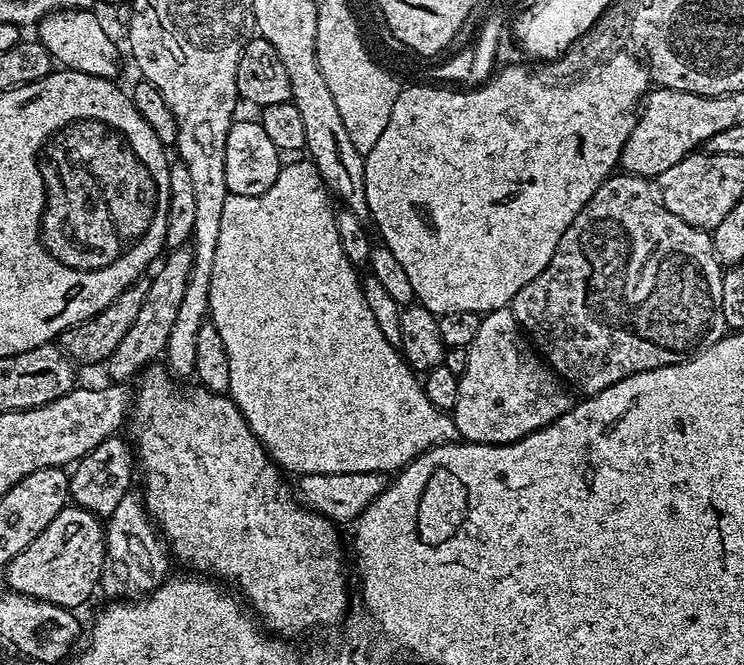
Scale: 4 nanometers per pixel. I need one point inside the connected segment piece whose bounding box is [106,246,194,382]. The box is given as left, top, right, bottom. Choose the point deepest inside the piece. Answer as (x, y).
(149, 335)

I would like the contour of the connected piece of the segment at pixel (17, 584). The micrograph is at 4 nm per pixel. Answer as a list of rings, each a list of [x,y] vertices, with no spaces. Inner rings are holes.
[[[65,506],[56,515],[54,522],[50,522],[50,526],[46,526],[46,530],[42,530],[42,534],[38,534],[38,538],[34,538],[34,542],[30,542],[30,546],[22,550],[22,554],[15,556],[3,572],[5,578],[8,579],[5,580],[7,587],[16,592],[21,592],[24,596],[32,596],[36,600],[57,604],[69,610],[76,610],[79,609],[79,604],[84,604],[92,595],[97,595],[103,565],[104,524],[101,517],[75,506]]]

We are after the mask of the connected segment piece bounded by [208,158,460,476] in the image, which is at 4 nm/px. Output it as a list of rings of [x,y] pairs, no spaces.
[[[296,158],[293,160],[296,160],[293,164],[285,163],[281,167],[278,174],[278,182],[274,186],[270,186],[270,190],[266,190],[266,194],[258,194],[257,196],[234,196],[229,194],[226,198],[226,206],[222,206],[222,227],[218,230],[218,250],[214,253],[214,274],[210,278],[208,311],[211,324],[218,330],[218,334],[222,334],[222,343],[226,346],[226,358],[230,358],[230,386],[228,387],[228,392],[233,402],[238,406],[238,410],[246,418],[250,430],[264,443],[264,449],[268,451],[269,457],[285,473],[291,474],[291,472],[296,472],[295,474],[306,476],[310,474],[362,474],[363,472],[395,474],[401,468],[405,468],[415,456],[420,456],[423,452],[428,452],[431,448],[437,448],[443,444],[457,443],[460,440],[460,431],[449,413],[438,410],[438,406],[434,406],[434,402],[430,402],[430,398],[426,398],[421,377],[413,372],[411,366],[405,362],[403,355],[398,351],[397,345],[386,342],[386,338],[382,335],[382,330],[378,330],[378,322],[374,322],[374,314],[370,314],[370,306],[366,306],[361,277],[359,275],[356,277],[356,272],[358,272],[357,265],[351,264],[346,258],[346,250],[342,250],[342,242],[338,234],[338,226],[336,225],[337,209],[335,207],[332,208],[332,204],[334,205],[333,197],[328,189],[325,188],[324,180],[318,174],[316,165],[308,158]]]

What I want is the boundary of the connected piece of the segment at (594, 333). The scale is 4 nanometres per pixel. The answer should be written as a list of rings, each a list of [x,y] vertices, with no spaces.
[[[627,174],[616,175],[609,175],[602,182],[602,186],[598,186],[598,190],[592,195],[592,200],[586,202],[586,206],[582,206],[582,210],[576,215],[574,222],[570,222],[566,234],[562,234],[562,238],[558,242],[558,250],[554,250],[554,258],[550,258],[546,270],[542,270],[542,274],[538,274],[538,278],[534,278],[526,286],[522,286],[522,290],[518,290],[518,294],[510,305],[521,329],[526,333],[527,339],[531,341],[548,367],[561,380],[571,385],[577,393],[579,393],[578,391],[584,392],[580,394],[585,397],[596,396],[602,390],[622,382],[622,378],[630,378],[639,372],[671,364],[682,364],[726,335],[726,325],[722,314],[722,265],[716,258],[716,251],[712,248],[711,235],[705,229],[690,226],[686,222],[682,222],[682,218],[670,214],[670,210],[666,210],[660,203],[653,185],[645,177]]]

